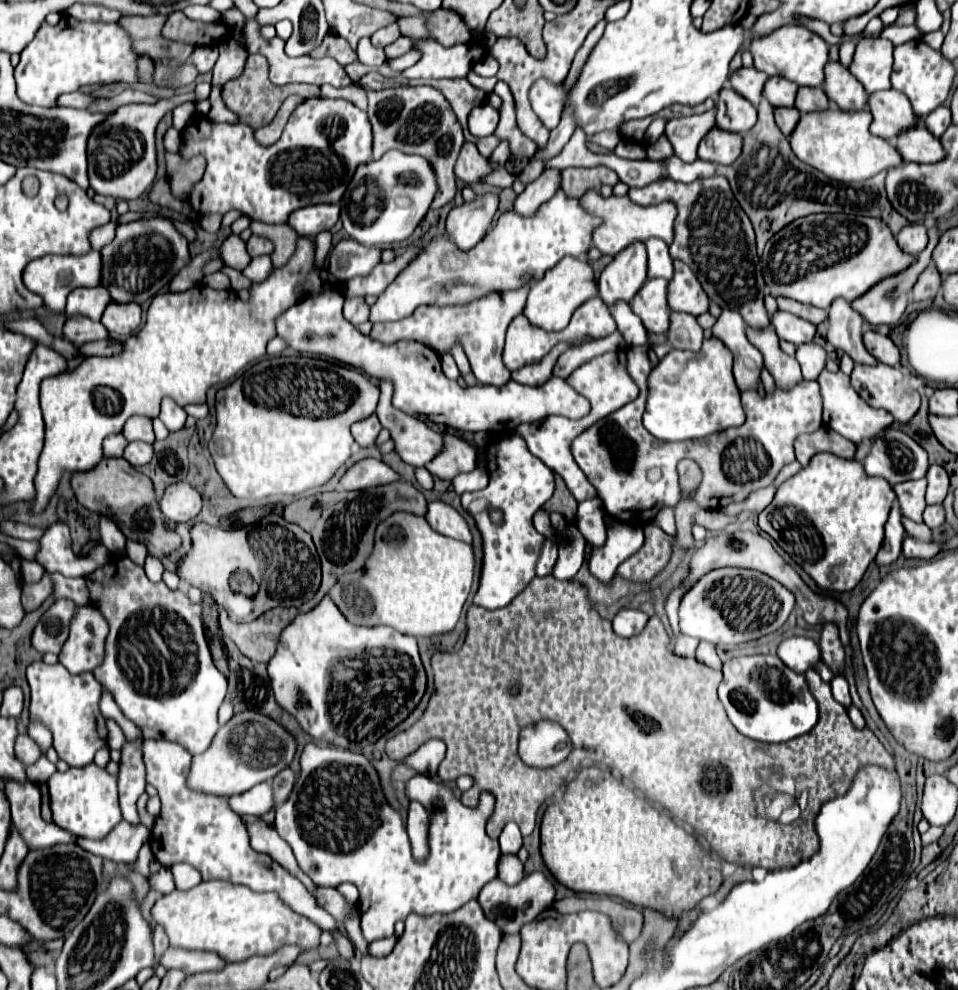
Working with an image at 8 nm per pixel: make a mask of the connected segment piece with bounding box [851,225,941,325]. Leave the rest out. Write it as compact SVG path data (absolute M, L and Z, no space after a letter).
M933 225L933 227L929 227L929 233L927 233L927 235L929 235L929 245L925 247L925 251L921 251L921 253L917 255L917 259L915 259L913 265L909 265L905 271L901 271L901 273L897 273L897 275L885 277L883 281L879 281L877 285L873 285L865 295L861 295L859 299L855 299L855 301L851 303L853 309L859 311L859 313L863 315L863 319L867 319L871 325L897 325L897 323L899 323L901 315L905 313L905 309L907 309L907 305L909 305L909 291L915 287L919 275L921 275L921 273L927 269L927 265L931 263L931 253L933 253L935 245L939 243L941 231Z

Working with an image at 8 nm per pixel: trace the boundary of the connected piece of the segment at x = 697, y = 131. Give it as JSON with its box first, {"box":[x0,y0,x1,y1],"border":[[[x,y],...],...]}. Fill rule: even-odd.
{"box":[665,109,715,161],"border":[[[715,109],[705,111],[701,115],[671,119],[665,127],[665,135],[671,139],[675,155],[685,161],[697,161],[697,145],[699,141],[715,127]]]}

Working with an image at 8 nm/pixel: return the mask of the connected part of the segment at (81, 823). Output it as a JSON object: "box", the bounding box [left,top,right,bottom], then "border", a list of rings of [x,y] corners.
{"box":[47,763,123,839],"border":[[[95,763],[79,769],[71,767],[65,773],[57,771],[55,775],[51,775],[47,785],[51,793],[53,823],[65,831],[71,831],[75,837],[105,839],[111,829],[123,821],[117,797],[117,775],[109,775]]]}

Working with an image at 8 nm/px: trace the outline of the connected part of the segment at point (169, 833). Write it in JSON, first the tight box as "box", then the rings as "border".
{"box":[143,739,339,931],"border":[[[165,739],[145,741],[143,763],[147,771],[147,783],[153,785],[161,797],[161,813],[157,815],[151,829],[151,851],[163,867],[169,869],[175,863],[189,863],[201,873],[203,881],[221,879],[245,885],[257,893],[275,891],[293,911],[305,915],[323,931],[339,931],[335,919],[329,919],[329,915],[325,915],[325,911],[321,911],[317,903],[313,903],[313,895],[303,887],[301,881],[293,879],[283,867],[275,869],[277,863],[273,863],[267,855],[253,851],[247,825],[229,807],[229,797],[207,795],[187,787],[191,753],[185,747]]]}

